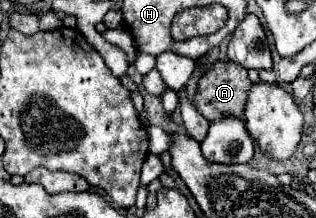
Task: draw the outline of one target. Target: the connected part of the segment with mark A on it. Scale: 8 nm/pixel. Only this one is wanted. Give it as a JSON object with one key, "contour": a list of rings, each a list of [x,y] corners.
{"contour":[[[215,62],[201,76],[193,104],[211,122],[227,116],[245,120],[243,114],[249,88],[251,80],[245,68],[235,62]]]}

